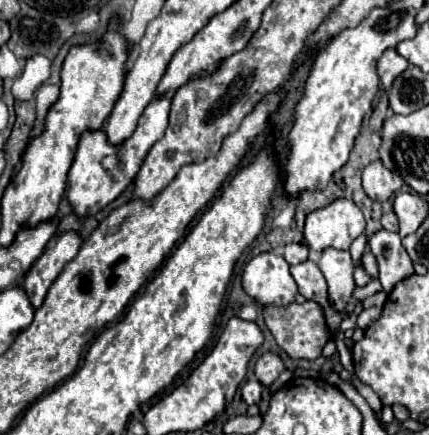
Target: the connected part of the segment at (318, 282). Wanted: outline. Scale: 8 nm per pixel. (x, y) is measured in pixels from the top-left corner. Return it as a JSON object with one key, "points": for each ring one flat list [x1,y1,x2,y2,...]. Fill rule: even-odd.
{"points":[[311,260,291,266,291,276,295,278,299,286,299,294,303,294,307,300,315,300,321,306,329,306,327,298,327,282,319,270,319,266]]}

